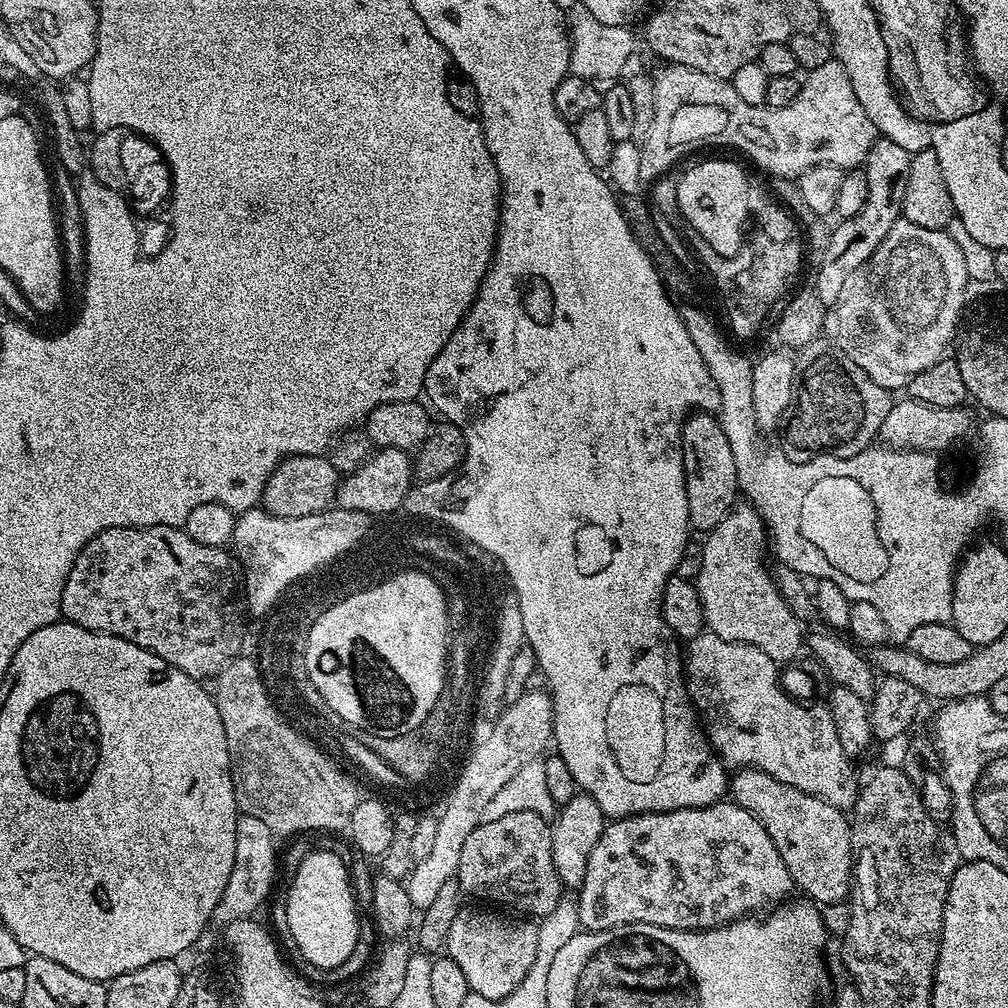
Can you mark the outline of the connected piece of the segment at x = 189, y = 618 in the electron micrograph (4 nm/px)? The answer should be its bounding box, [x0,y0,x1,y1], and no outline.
[60,524,244,682]

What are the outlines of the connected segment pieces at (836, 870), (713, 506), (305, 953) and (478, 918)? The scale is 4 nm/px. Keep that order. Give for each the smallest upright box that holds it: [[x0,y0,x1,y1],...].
[[730,768,854,906],[682,410,740,534],[286,850,362,970],[446,907,539,1000]]

